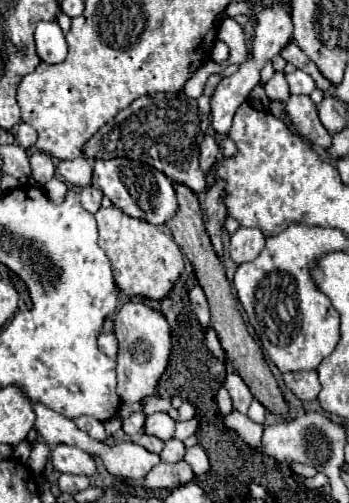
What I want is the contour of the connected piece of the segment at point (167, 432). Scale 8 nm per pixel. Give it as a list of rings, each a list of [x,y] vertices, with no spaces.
[[[154,413],[146,419],[144,433],[168,441],[174,437],[174,419],[168,413]]]

